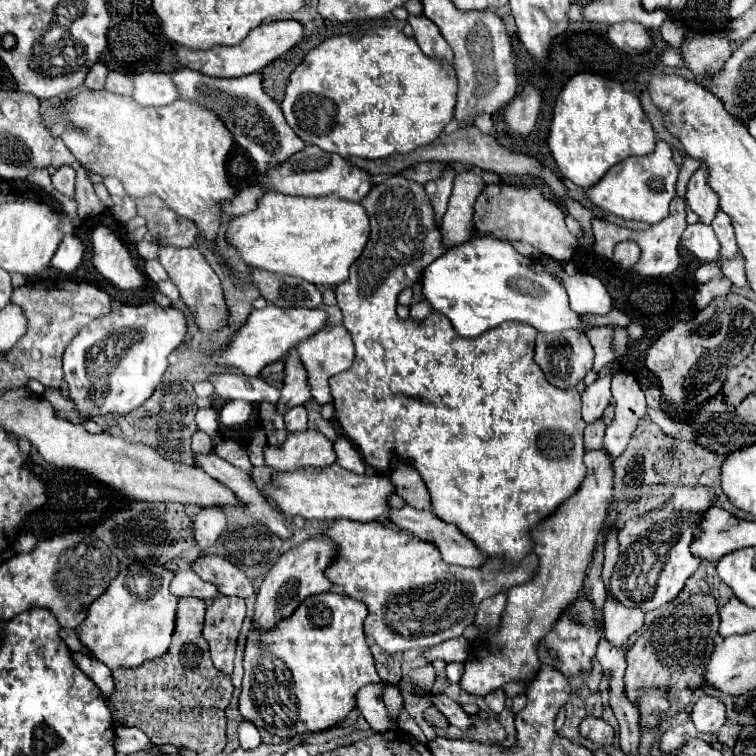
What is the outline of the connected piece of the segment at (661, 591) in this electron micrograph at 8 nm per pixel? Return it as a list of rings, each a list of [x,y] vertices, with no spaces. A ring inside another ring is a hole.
[[[678,486],[674,496],[666,504],[646,512],[644,516],[628,520],[624,528],[618,532],[620,556],[610,576],[608,594],[616,602],[628,608],[636,606],[642,612],[656,610],[658,606],[676,598],[676,594],[684,588],[684,582],[696,572],[700,564],[700,558],[694,558],[690,554],[690,544],[694,540],[694,528],[698,526],[700,516],[710,506],[712,506],[712,492],[708,488]],[[644,564],[652,572],[652,576],[656,574],[654,584],[638,584],[638,576],[642,574],[642,570],[646,570],[642,568]]]

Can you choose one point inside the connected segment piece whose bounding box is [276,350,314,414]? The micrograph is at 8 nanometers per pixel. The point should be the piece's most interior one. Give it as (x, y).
(295, 391)

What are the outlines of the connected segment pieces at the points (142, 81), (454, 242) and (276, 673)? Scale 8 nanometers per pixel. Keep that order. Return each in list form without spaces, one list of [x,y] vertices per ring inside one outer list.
[[[140,72],[134,76],[132,98],[140,106],[166,106],[178,100],[178,92],[168,74]]]
[[[464,170],[454,176],[454,190],[448,202],[448,212],[440,224],[444,248],[458,246],[474,234],[472,208],[484,186],[484,180],[474,172]]]
[[[334,592],[310,596],[300,608],[286,620],[278,622],[272,632],[248,634],[244,654],[244,682],[240,694],[240,712],[254,726],[276,734],[280,738],[292,738],[306,732],[324,732],[342,720],[356,708],[356,694],[366,684],[382,684],[374,668],[372,652],[364,636],[366,606],[348,596]]]

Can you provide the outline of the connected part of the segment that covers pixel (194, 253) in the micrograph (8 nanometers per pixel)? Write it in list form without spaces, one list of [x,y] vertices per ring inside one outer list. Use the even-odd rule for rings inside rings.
[[[158,246],[158,260],[166,268],[170,280],[178,286],[182,300],[188,304],[188,308],[194,312],[196,322],[202,332],[214,332],[222,330],[226,326],[226,302],[220,286],[220,278],[210,268],[206,258],[200,254],[198,248],[172,248],[172,246]]]

